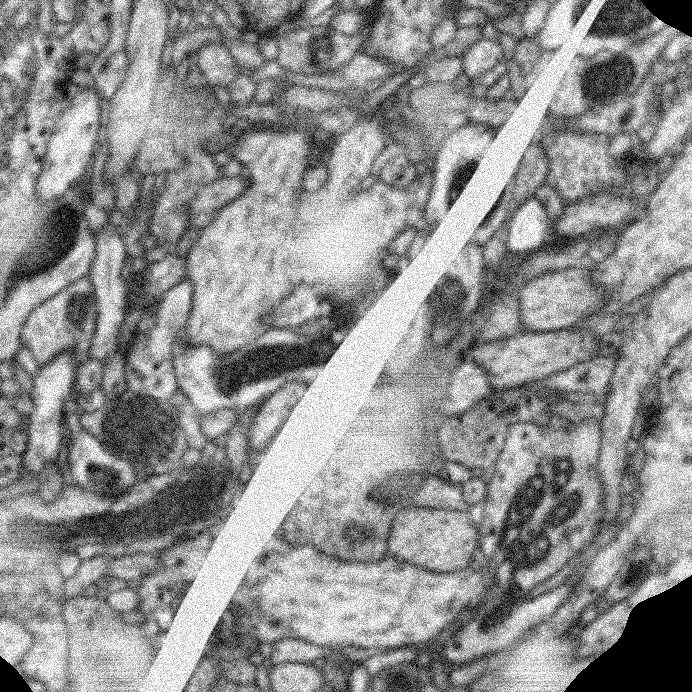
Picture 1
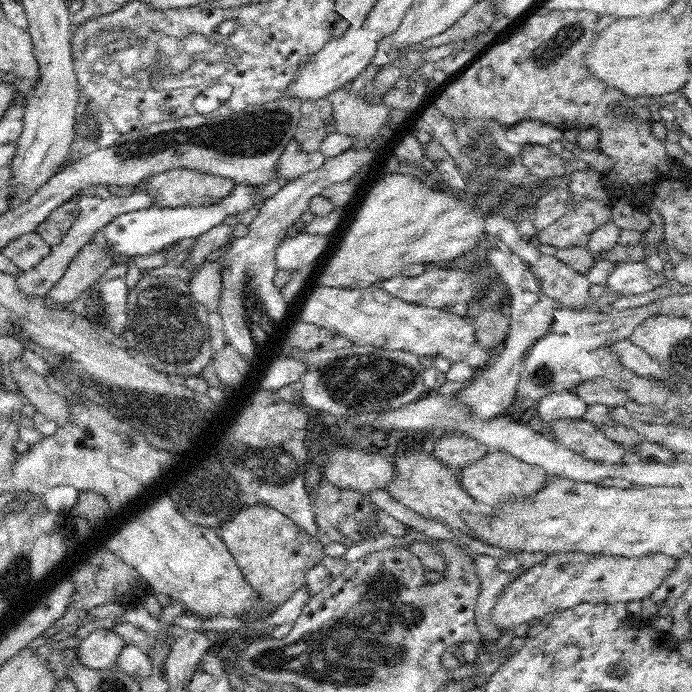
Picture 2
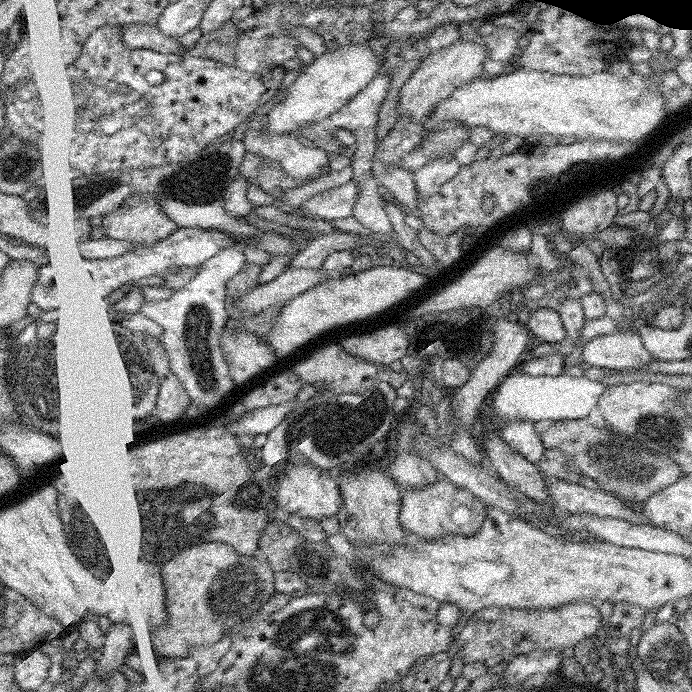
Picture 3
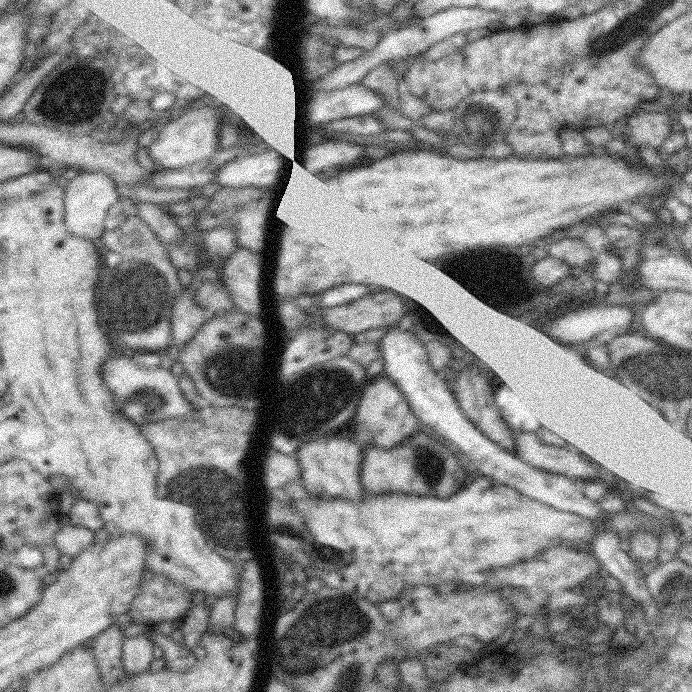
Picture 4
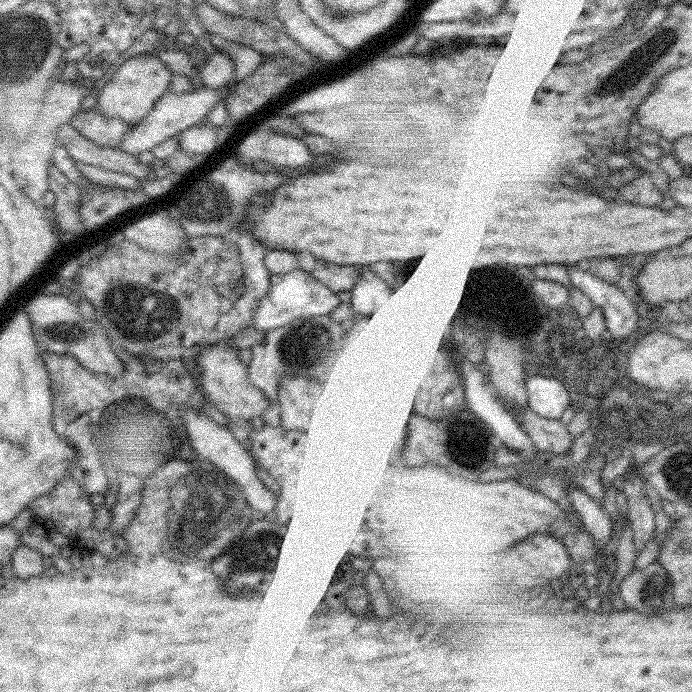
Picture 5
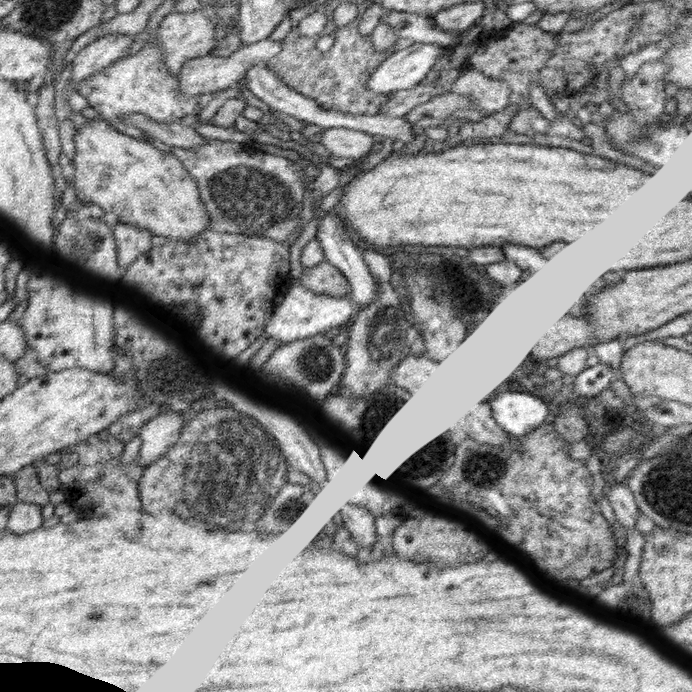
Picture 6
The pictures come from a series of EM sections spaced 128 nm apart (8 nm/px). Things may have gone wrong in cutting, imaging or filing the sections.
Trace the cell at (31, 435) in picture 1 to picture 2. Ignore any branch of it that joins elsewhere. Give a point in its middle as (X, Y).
(140, 233)

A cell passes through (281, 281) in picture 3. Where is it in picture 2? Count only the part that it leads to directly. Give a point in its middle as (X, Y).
(294, 253)

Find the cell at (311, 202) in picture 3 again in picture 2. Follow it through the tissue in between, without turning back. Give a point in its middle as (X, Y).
(259, 326)

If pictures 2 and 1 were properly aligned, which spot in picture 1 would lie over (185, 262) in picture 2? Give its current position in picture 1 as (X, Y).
(111, 370)

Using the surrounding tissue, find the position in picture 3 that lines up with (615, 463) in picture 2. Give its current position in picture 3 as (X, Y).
(562, 514)

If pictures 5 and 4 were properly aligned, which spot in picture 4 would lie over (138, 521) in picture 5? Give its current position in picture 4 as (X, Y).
(244, 600)

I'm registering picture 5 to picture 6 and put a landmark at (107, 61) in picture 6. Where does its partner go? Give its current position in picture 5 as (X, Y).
(76, 100)

